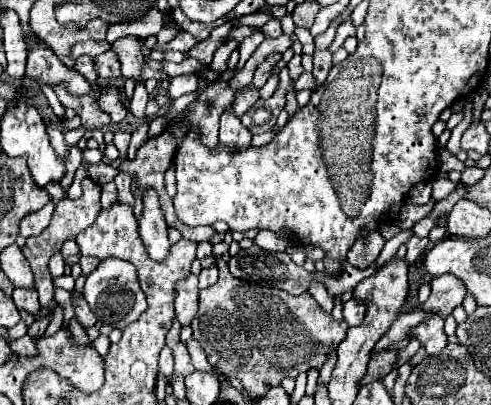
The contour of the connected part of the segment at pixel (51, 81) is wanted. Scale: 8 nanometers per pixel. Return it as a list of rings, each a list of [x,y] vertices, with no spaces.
[[[35,45],[28,50],[27,77],[41,79],[51,87],[65,83],[73,95],[85,95],[91,91],[91,85],[85,83],[85,79],[81,79],[75,69],[67,69],[49,47]]]

